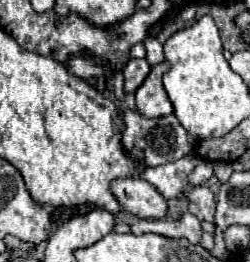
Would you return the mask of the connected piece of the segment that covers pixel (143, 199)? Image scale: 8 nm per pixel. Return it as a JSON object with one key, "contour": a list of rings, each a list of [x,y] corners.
{"contour":[[[141,178],[115,180],[111,184],[111,190],[123,210],[139,218],[165,218],[169,214],[167,200],[149,182]]]}

